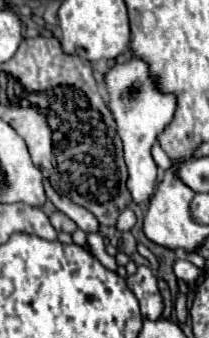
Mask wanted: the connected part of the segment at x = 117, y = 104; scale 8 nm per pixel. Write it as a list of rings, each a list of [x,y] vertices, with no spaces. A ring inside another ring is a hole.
[[[131,58],[125,64],[117,64],[115,68],[107,70],[105,86],[109,90],[109,108],[117,122],[117,132],[123,140],[125,164],[129,174],[127,188],[131,200],[135,204],[149,204],[157,184],[157,164],[151,158],[151,146],[157,142],[157,134],[171,122],[175,114],[175,96],[161,94],[155,88],[147,64],[139,58]]]

